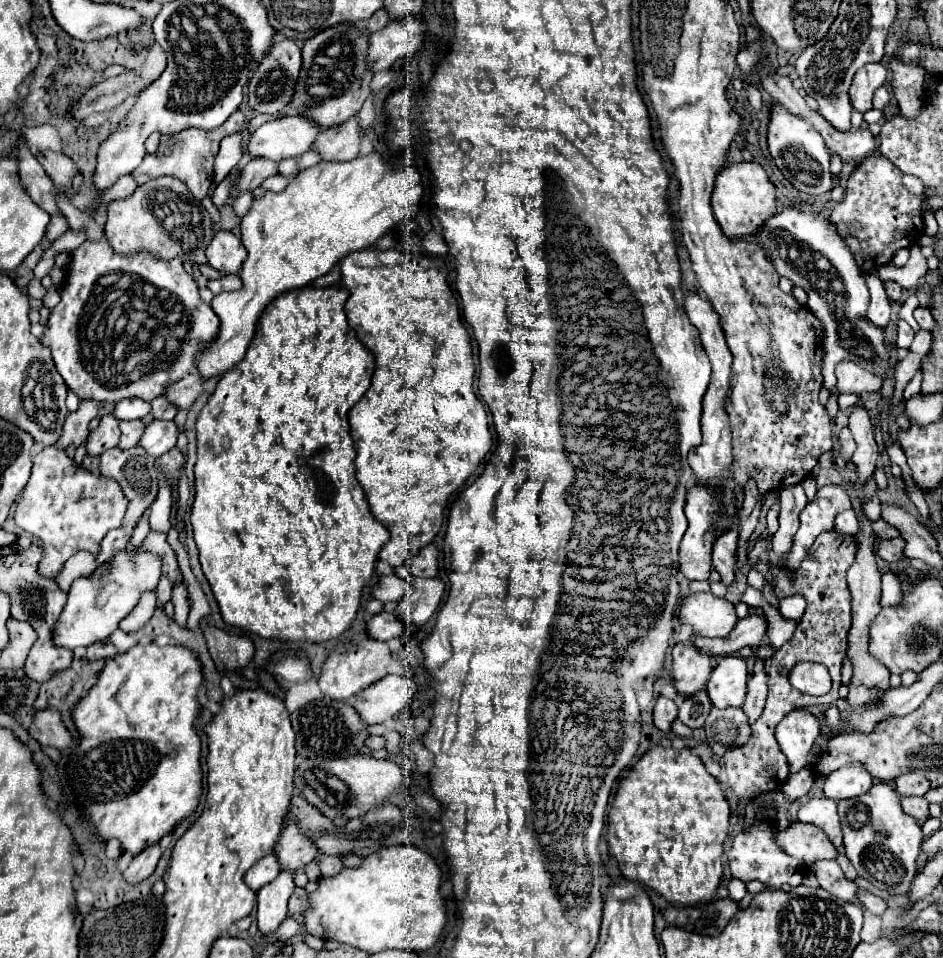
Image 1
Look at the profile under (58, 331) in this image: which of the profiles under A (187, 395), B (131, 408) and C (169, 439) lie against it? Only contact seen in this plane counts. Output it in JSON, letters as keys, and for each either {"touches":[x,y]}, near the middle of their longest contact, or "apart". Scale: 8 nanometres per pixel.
{"A":{"touches":[177,380]},"B":{"touches":[132,397]},"C":"apart"}

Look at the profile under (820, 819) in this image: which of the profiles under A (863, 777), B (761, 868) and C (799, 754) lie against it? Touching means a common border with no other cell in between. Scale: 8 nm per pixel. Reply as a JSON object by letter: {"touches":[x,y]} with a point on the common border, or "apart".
{"A":{"touches":[830,798]},"B":"apart","C":"apart"}

